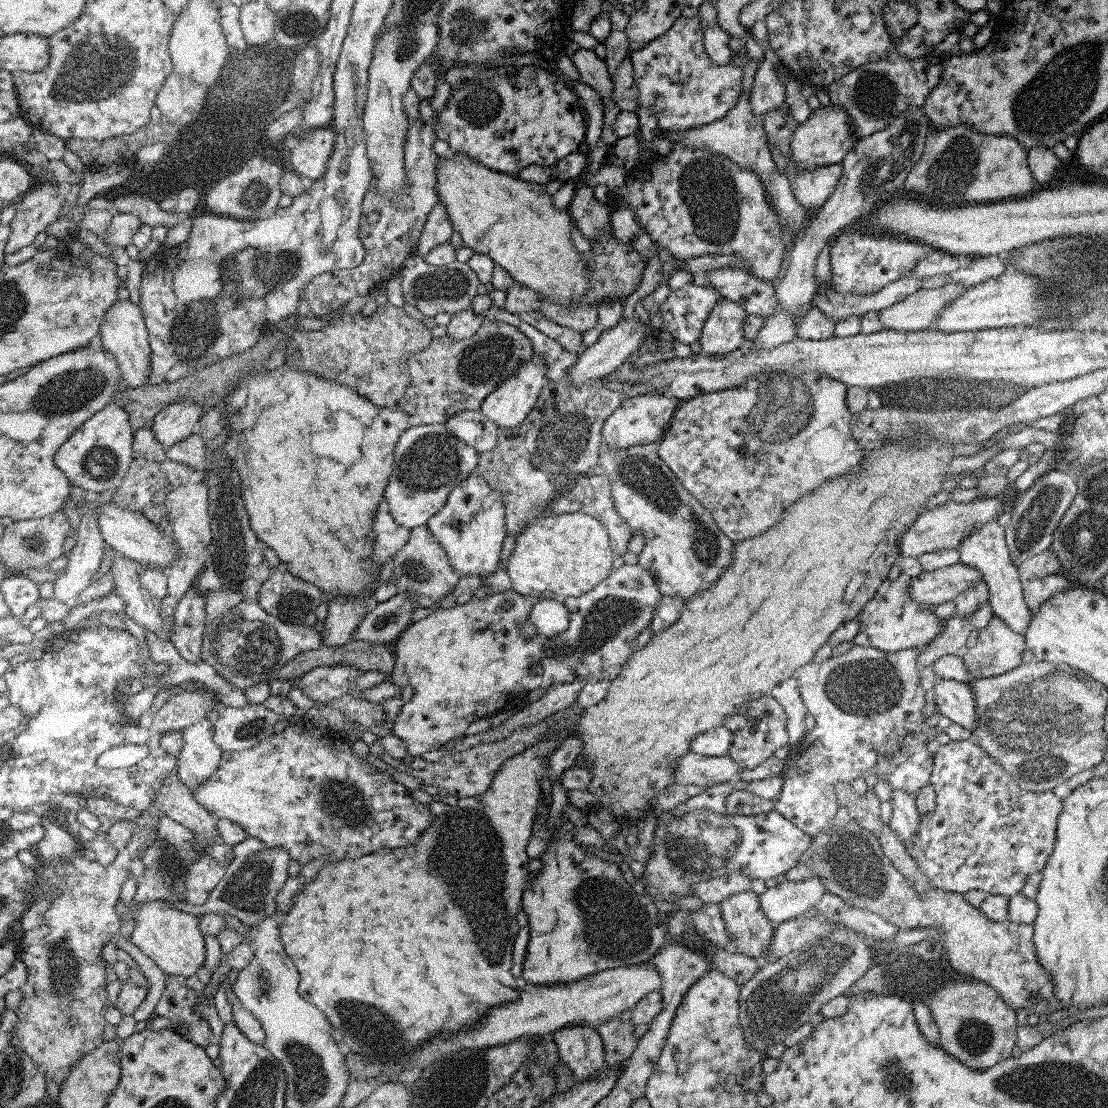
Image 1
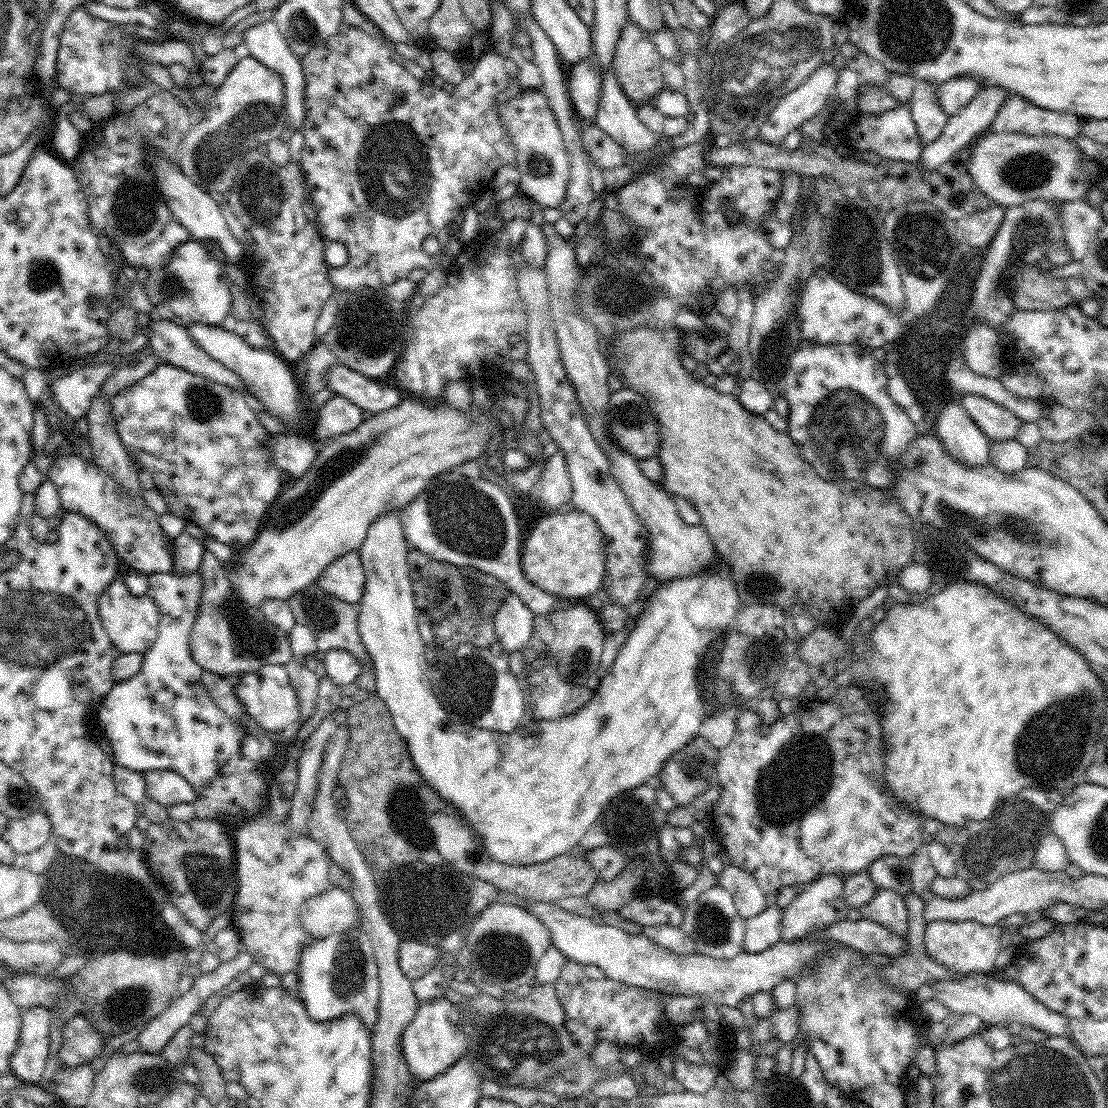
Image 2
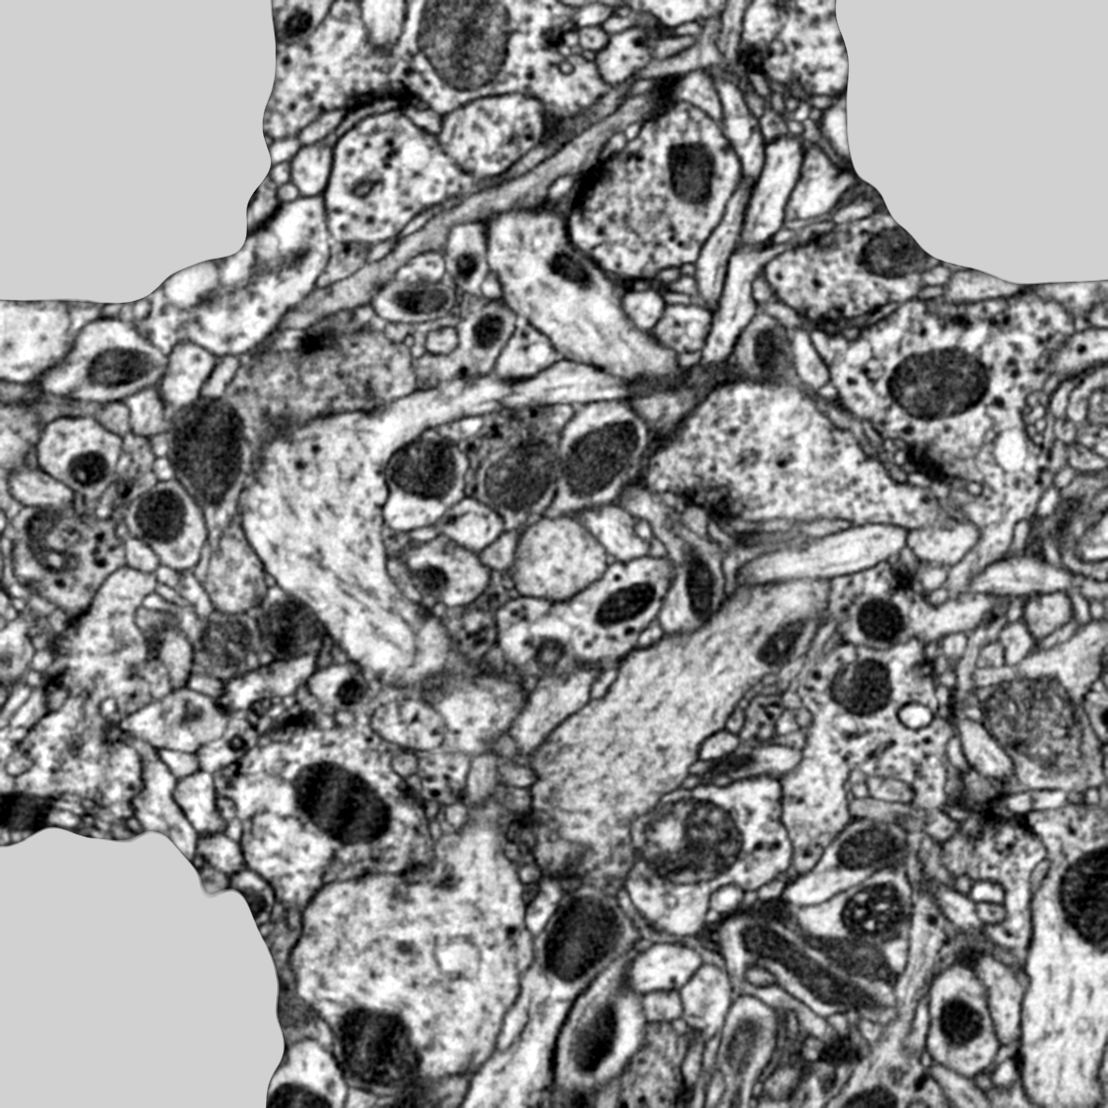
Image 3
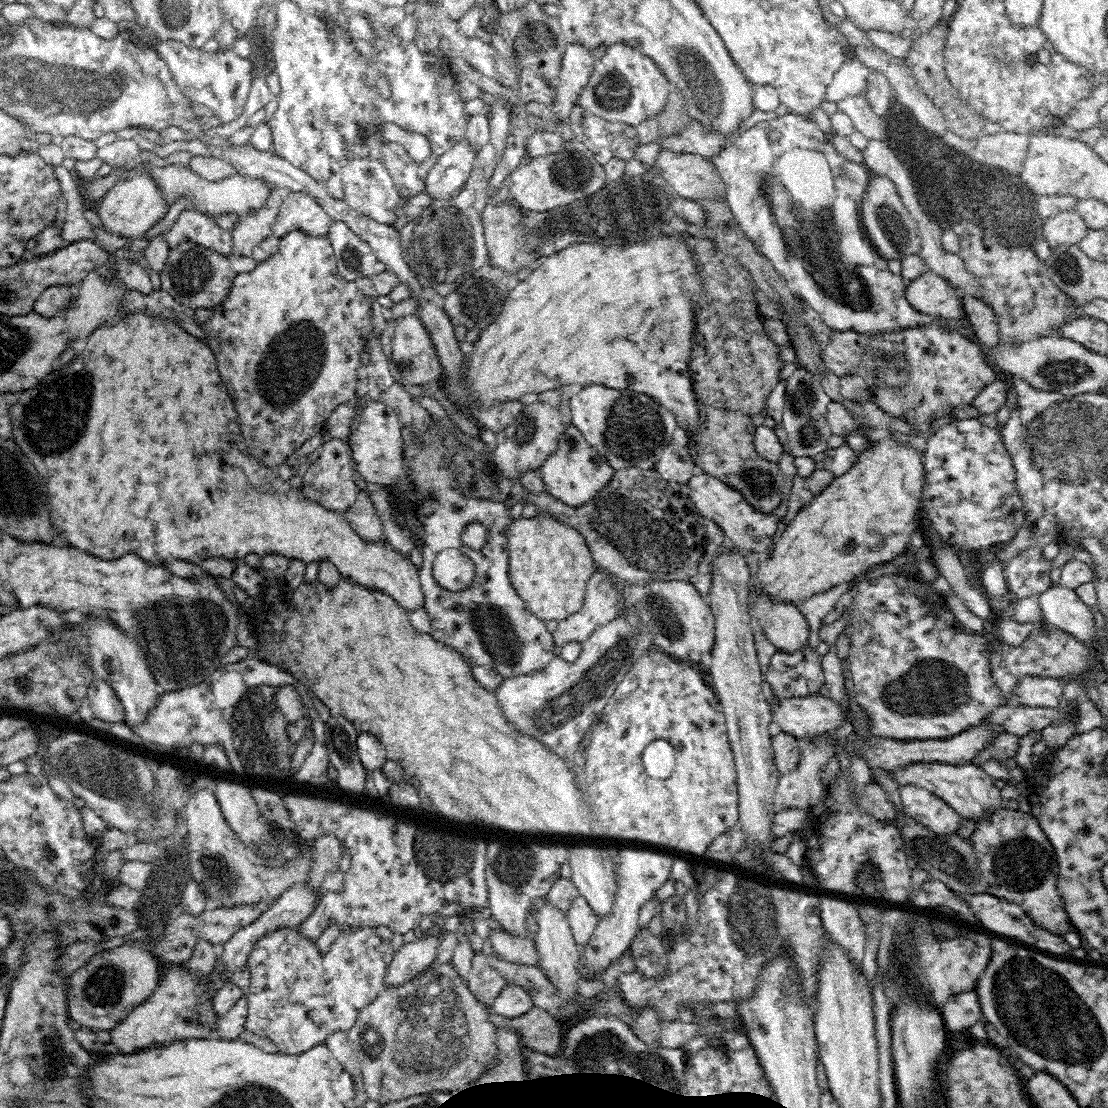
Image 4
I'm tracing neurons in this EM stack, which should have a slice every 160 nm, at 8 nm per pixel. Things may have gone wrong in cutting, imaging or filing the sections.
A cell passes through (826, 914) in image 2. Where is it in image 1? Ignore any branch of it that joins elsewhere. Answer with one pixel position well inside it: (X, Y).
(201, 757)

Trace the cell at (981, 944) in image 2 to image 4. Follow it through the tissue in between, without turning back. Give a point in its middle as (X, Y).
(132, 207)

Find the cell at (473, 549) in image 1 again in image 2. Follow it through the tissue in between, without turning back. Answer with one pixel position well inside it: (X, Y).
(515, 622)

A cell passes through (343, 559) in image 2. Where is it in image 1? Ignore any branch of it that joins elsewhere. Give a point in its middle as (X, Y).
(508, 405)

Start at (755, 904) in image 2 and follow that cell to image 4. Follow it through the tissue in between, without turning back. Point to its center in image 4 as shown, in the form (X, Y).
(353, 258)

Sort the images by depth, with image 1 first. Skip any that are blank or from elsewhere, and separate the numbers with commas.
1, 4, 3, 2

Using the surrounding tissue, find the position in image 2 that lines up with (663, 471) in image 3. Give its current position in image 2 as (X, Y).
(475, 442)

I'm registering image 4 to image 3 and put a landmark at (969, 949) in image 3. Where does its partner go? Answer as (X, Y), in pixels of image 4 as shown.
(187, 981)

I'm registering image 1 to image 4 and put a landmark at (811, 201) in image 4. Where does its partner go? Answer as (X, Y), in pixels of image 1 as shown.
(215, 276)

